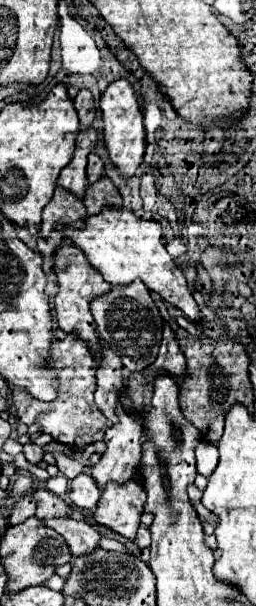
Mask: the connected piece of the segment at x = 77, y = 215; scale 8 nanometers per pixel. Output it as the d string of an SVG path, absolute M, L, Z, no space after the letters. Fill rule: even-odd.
M57 187L53 199L43 209L41 237L47 237L47 233L53 229L63 231L67 225L83 225L83 219L87 219L87 211L81 199Z

